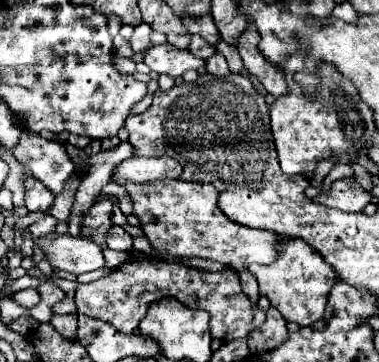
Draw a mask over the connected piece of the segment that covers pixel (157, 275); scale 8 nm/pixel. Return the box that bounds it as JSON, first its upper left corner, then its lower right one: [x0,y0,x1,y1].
[75,254,253,342]

